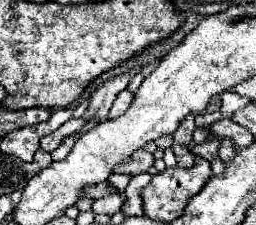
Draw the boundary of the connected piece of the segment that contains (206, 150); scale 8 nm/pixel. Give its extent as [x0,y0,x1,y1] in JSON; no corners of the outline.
[194,140,220,162]

